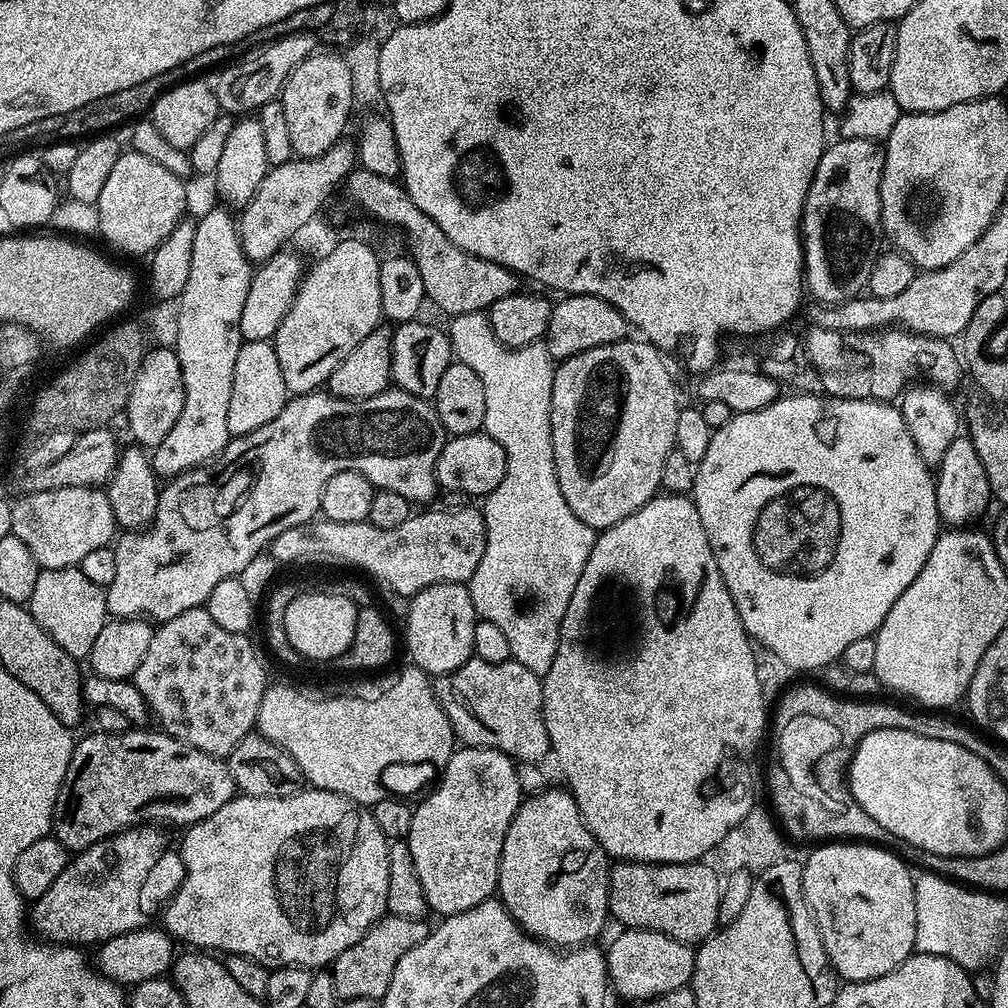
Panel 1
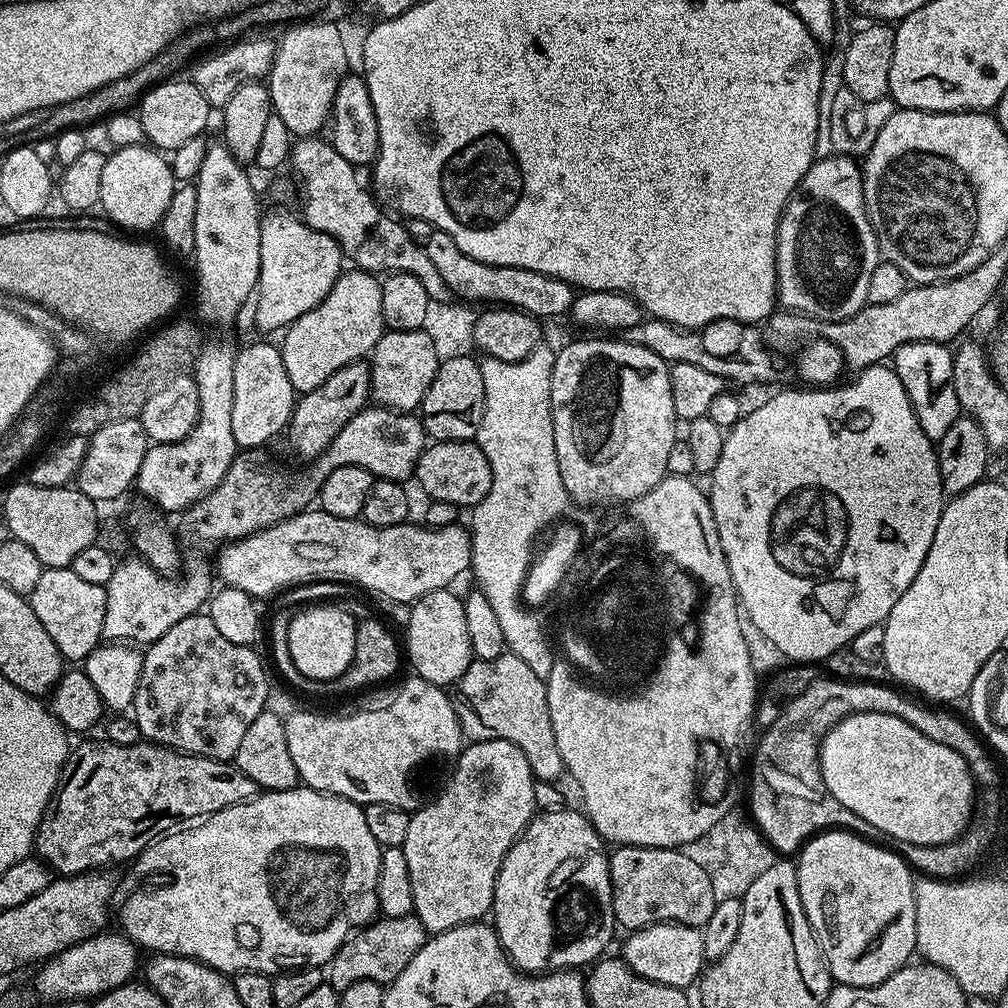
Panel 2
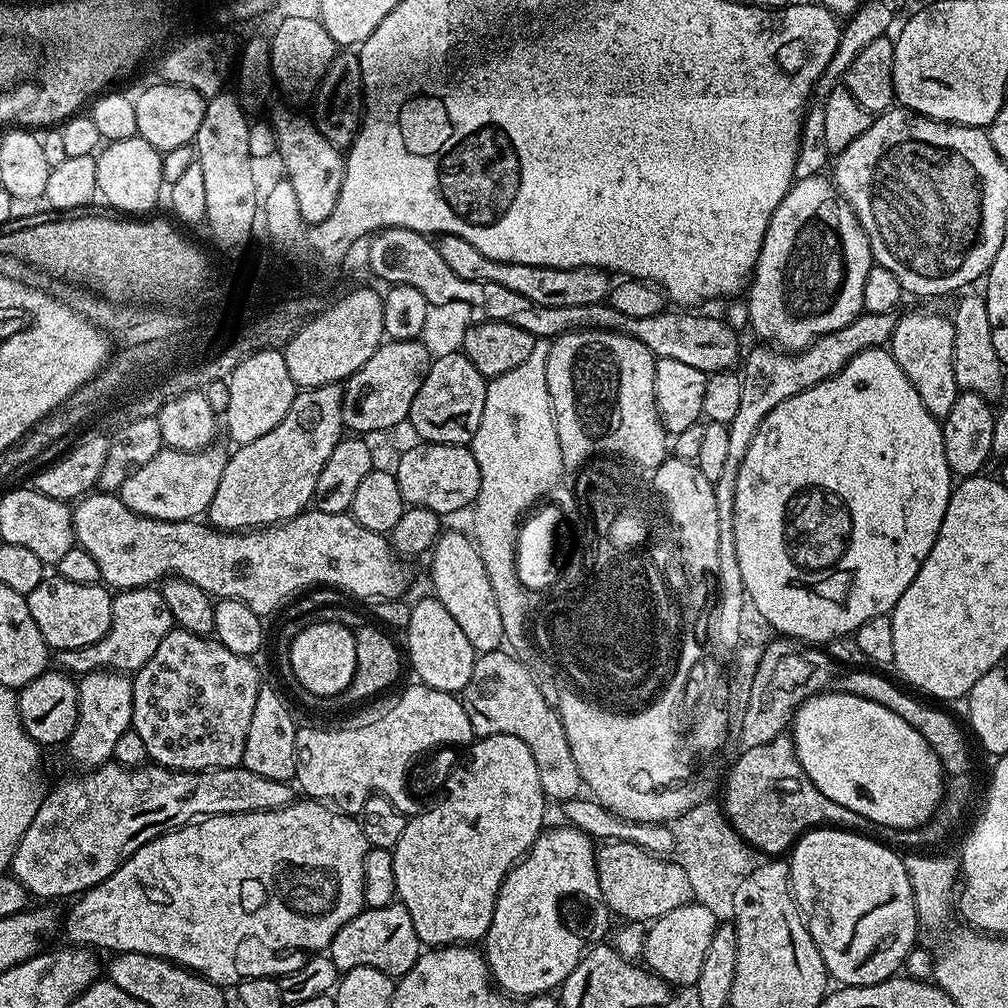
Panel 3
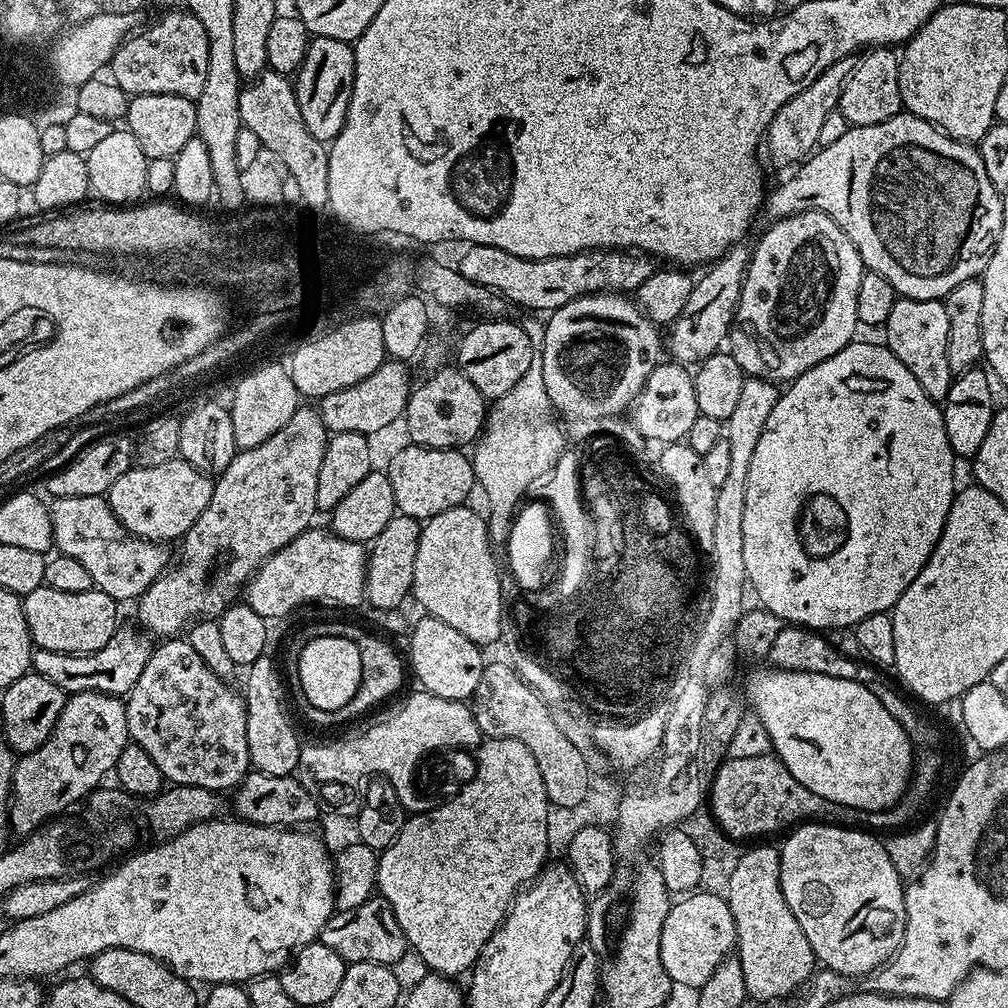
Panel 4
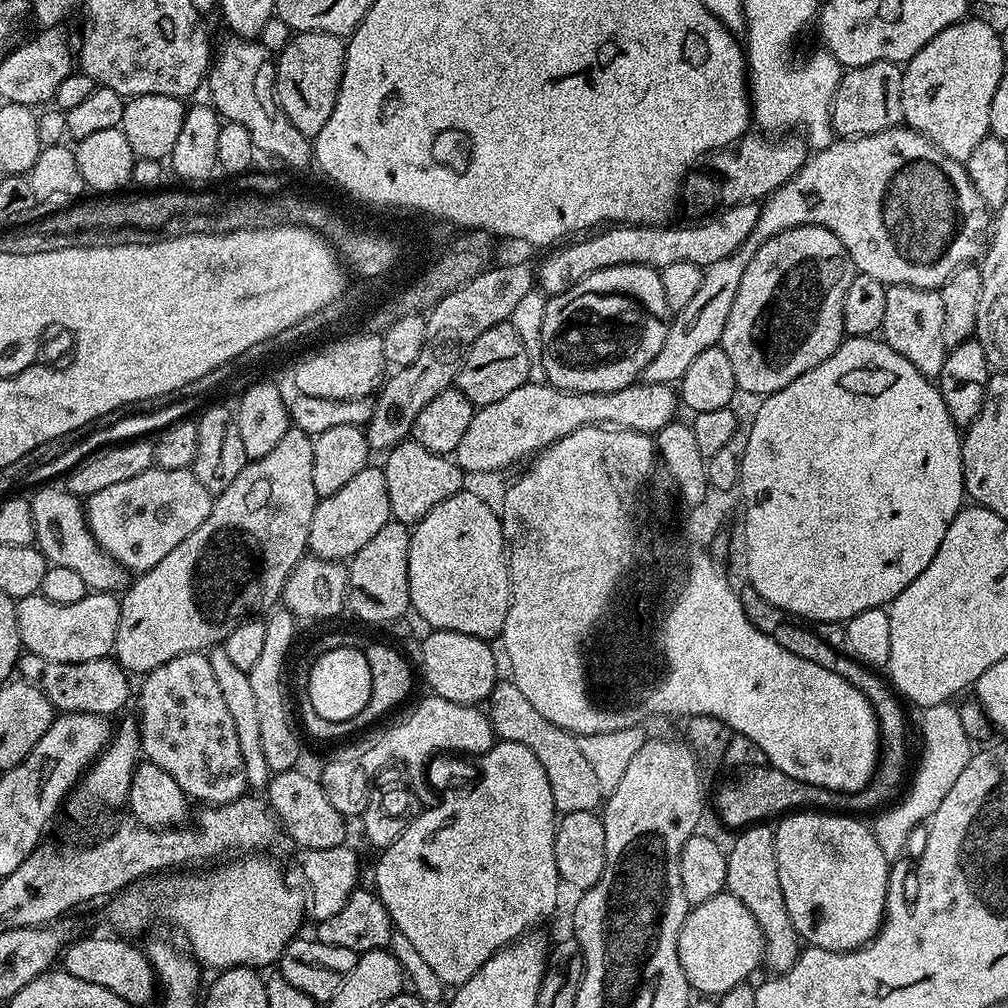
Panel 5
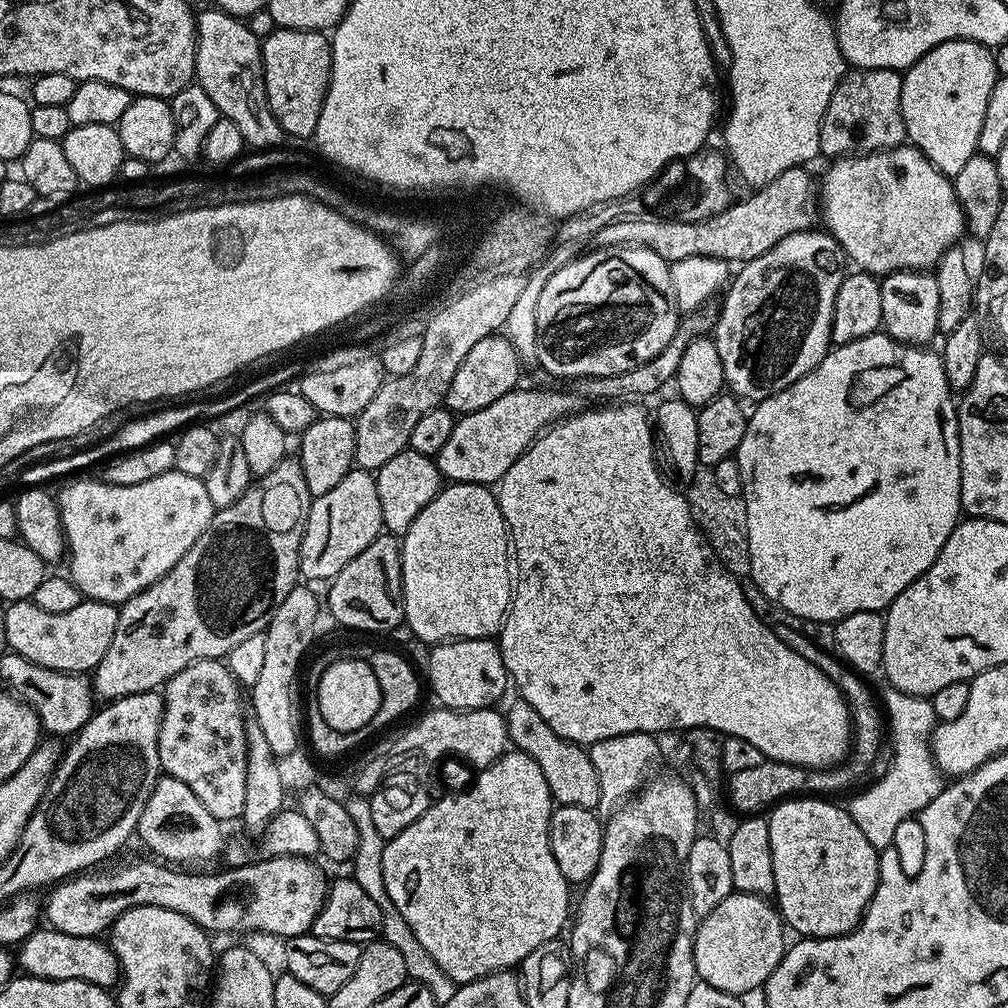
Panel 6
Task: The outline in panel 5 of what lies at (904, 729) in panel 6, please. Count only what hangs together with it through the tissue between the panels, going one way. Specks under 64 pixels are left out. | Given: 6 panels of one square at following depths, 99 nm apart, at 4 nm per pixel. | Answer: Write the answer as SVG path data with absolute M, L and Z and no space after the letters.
M949 702L947 704L935 704L929 708L920 708L918 714L920 714L920 732L924 735L924 753L920 756L920 765L917 768L915 765L914 771L910 776L910 783L900 799L883 809L875 817L877 820L871 821L870 824L878 846L889 862L896 862L901 859L900 855L903 854L904 847L907 846L908 839L912 836L912 831L920 823L921 827L925 822L932 819L934 810L938 810L938 806L942 806L942 798L946 798L946 794L950 794L950 789L954 787L954 782L958 782L958 774L962 774L962 770L966 770L966 766L971 762L974 755L973 741L966 734L966 730L962 730L960 711L955 703Z

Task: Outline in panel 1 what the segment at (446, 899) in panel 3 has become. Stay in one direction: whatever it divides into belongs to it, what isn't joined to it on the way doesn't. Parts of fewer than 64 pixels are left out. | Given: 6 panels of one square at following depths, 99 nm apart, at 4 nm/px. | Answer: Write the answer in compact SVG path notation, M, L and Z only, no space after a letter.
M457 747L438 783L421 799L424 801L420 805L415 805L406 839L414 858L414 870L418 870L418 882L422 882L422 894L429 909L433 913L437 912L437 917L453 916L462 910L470 910L470 906L478 906L497 891L502 842L522 803L516 769L512 757L505 752L493 748Z

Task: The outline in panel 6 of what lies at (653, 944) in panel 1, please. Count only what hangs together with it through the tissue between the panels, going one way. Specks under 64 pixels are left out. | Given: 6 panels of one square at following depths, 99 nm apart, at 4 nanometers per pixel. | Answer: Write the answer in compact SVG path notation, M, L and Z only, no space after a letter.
M732 891L697 923L694 938L697 977L705 984L733 994L763 989L770 974L774 974L774 966L784 957L784 932L786 925L779 911L765 897Z

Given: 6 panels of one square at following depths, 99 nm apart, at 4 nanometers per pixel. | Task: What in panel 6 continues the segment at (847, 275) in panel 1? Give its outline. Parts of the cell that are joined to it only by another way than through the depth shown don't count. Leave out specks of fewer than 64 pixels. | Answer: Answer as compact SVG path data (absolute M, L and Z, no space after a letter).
M816 231L790 234L766 250L766 254L747 261L741 267L744 269L731 277L723 293L724 304L719 305L720 317L714 329L714 339L718 355L722 357L725 385L745 401L759 402L786 390L786 386L814 370L830 350L834 298L838 298L838 286L842 286L846 275L846 257L842 246L831 234Z

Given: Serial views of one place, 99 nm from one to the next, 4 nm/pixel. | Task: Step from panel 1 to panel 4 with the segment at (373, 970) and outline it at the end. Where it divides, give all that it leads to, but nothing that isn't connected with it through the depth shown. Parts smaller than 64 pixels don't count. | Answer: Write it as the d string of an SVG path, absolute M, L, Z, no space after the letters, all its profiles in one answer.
M383 898L362 902L362 906L354 906L354 910L333 912L326 926L322 926L318 940L319 943L330 946L330 950L334 950L334 954L338 954L348 964L378 962L396 966L396 963L410 952L406 934L402 934L402 926L398 926L398 918L394 918L390 902Z

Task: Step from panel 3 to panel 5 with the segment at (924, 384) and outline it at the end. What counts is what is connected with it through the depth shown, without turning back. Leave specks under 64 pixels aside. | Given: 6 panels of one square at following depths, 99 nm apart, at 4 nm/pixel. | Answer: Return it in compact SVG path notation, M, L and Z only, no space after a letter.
M893 284L886 294L886 318L882 329L885 344L902 354L914 370L929 378L939 377L946 355L942 338L942 298L931 288L915 288L909 284Z

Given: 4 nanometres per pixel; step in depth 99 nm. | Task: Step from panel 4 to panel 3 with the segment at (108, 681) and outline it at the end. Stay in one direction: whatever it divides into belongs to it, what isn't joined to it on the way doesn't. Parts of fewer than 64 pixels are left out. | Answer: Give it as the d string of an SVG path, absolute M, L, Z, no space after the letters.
M155 587L125 588L117 591L112 598L112 621L110 630L98 642L85 648L75 648L65 652L57 651L54 656L61 669L69 674L83 674L101 670L115 670L125 674L135 674L139 668L150 662L158 642L172 631L174 621L164 601L163 591Z

